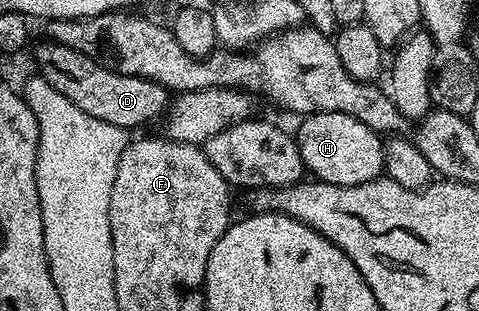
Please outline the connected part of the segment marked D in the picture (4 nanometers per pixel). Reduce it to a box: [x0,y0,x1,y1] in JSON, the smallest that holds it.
[34,41,171,127]

